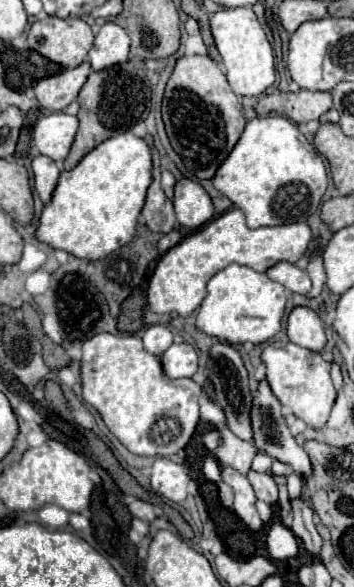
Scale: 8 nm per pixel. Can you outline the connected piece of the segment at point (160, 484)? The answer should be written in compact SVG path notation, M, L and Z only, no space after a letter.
M157 458L151 468L151 488L171 500L171 502L183 502L187 498L187 484L189 476L185 472L185 466L175 464L169 458Z

